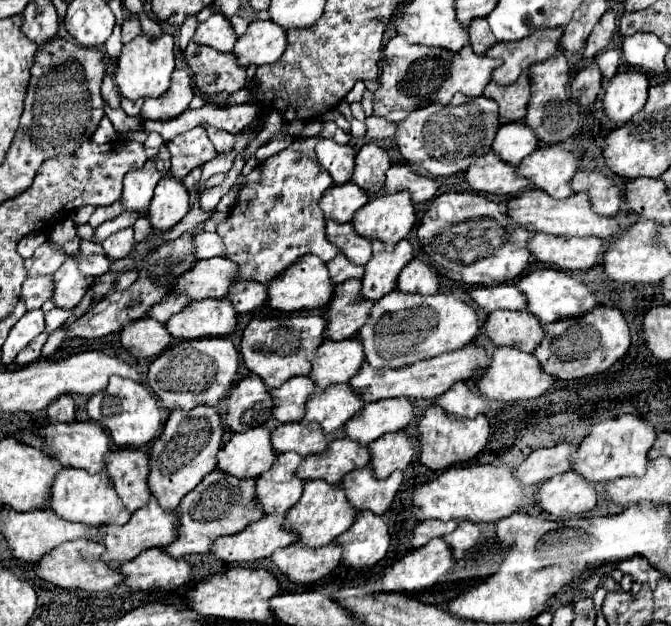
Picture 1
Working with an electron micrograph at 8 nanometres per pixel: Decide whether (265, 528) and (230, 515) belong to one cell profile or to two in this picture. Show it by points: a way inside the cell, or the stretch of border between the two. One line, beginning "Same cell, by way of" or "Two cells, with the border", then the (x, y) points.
Two cells, with the border (209, 555), (211, 546), (221, 536), (237, 534), (237, 532), (241, 532), (241, 530), (249, 527), (249, 524), (263, 518), (264, 515)

